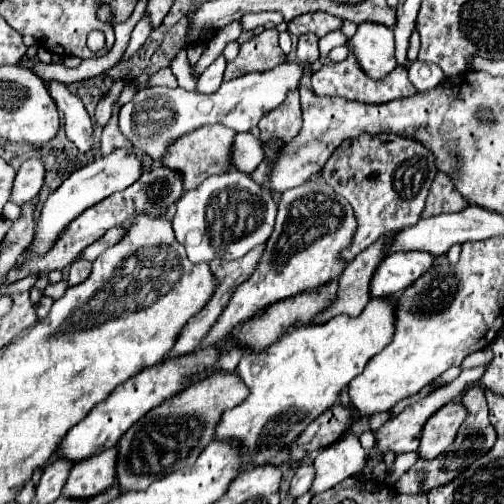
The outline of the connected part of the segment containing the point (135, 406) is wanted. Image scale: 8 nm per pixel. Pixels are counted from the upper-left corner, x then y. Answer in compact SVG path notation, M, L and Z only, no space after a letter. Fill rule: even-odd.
M215 350L191 352L191 354L185 354L181 358L173 358L173 360L165 360L163 364L155 364L155 366L139 372L135 378L129 378L113 394L109 394L105 402L99 402L97 406L93 406L91 414L87 414L83 418L83 422L75 424L65 434L65 438L61 440L61 446L57 448L59 456L77 464L81 460L87 460L87 458L107 450L107 448L117 446L119 438L139 418L143 418L147 414L147 410L163 404L167 398L171 398L173 394L177 394L179 390L183 390L187 386L187 382L183 382L183 374L195 374L195 370L207 370L207 366L211 366L211 362L215 358L217 358Z

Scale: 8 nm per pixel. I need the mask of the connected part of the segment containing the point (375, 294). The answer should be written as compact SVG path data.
M407 252L407 254L389 254L377 266L371 284L371 298L385 298L399 294L411 282L415 282L433 262L433 254L423 252Z

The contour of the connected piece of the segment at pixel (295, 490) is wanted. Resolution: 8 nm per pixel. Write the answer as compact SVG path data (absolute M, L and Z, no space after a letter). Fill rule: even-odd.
M301 464L299 470L295 472L293 480L291 480L291 492L289 494L295 496L295 498L303 496L305 492L309 492L313 478L315 478L315 468L311 464Z

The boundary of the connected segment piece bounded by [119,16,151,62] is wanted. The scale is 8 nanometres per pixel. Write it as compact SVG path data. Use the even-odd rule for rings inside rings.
M143 16L143 18L137 22L137 26L133 28L131 38L129 38L129 42L127 42L127 48L125 48L125 52L123 52L123 56L121 56L119 62L127 62L127 60L145 44L149 32L151 32L151 26L149 26L149 22L147 22L147 16Z

